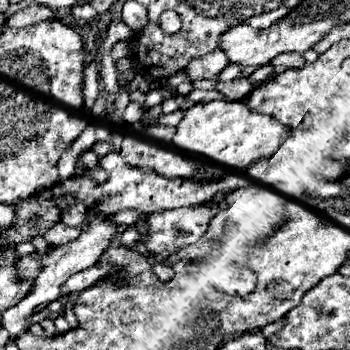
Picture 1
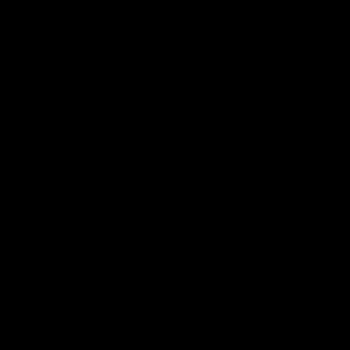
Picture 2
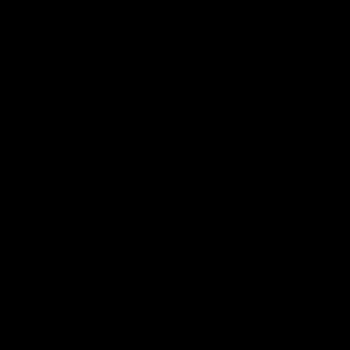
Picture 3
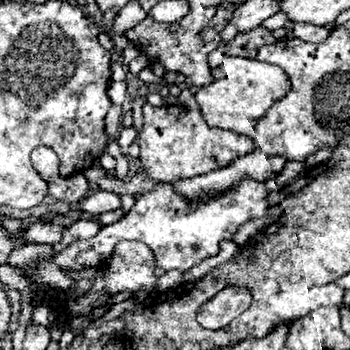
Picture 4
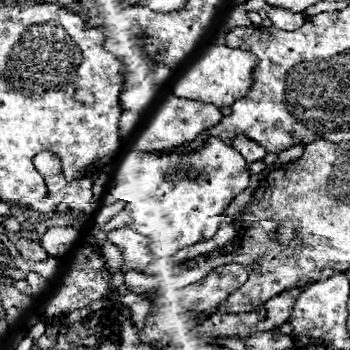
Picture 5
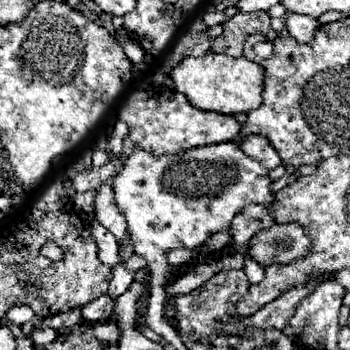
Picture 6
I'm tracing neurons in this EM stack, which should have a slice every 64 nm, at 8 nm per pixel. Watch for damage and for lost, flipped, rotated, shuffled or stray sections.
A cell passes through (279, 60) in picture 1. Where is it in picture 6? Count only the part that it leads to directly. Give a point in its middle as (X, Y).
(302, 28)

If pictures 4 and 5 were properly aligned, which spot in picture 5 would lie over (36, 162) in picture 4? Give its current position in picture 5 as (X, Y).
(39, 167)

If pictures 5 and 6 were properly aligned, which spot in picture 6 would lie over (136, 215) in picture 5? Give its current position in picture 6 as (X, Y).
(117, 200)

